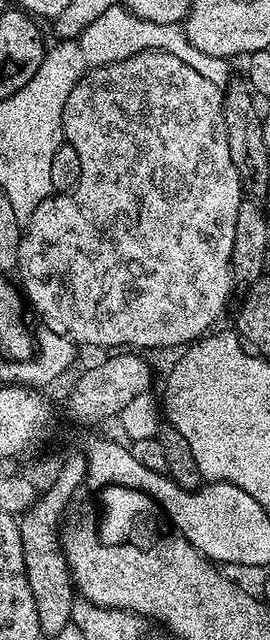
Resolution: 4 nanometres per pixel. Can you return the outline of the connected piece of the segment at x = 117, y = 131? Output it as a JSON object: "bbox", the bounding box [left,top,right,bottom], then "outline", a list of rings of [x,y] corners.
{"bbox":[17,50,245,352],"outline":[[[145,50],[142,54],[134,54],[120,62],[110,62],[108,66],[98,66],[96,70],[91,70],[81,81],[73,88],[73,92],[69,92],[69,100],[63,109],[64,119],[68,123],[83,122],[83,126],[87,130],[95,130],[99,126],[99,122],[107,122],[107,146],[103,142],[99,142],[95,146],[95,150],[91,146],[87,146],[91,142],[91,138],[87,134],[83,134],[77,139],[79,145],[79,155],[81,156],[81,180],[75,185],[75,189],[69,194],[55,194],[45,201],[31,213],[31,217],[26,219],[25,225],[21,230],[19,239],[19,264],[17,274],[23,277],[21,281],[21,290],[25,295],[26,301],[35,305],[37,313],[43,317],[42,325],[46,329],[57,332],[57,336],[65,336],[70,342],[83,346],[117,346],[113,348],[134,348],[139,352],[145,350],[159,350],[162,346],[179,346],[186,347],[188,344],[204,337],[216,325],[215,321],[223,314],[223,309],[227,306],[227,301],[231,298],[231,290],[233,291],[233,283],[231,280],[231,257],[233,256],[233,228],[237,228],[237,208],[245,201],[245,191],[243,183],[237,176],[237,168],[233,168],[233,160],[229,156],[229,140],[227,139],[227,129],[225,128],[225,116],[223,115],[223,90],[217,84],[213,84],[213,80],[205,80],[205,76],[201,76],[201,72],[196,72],[194,68],[189,68],[189,64],[185,64],[182,60],[177,60],[177,56],[172,54],[163,54],[160,50]]]}

